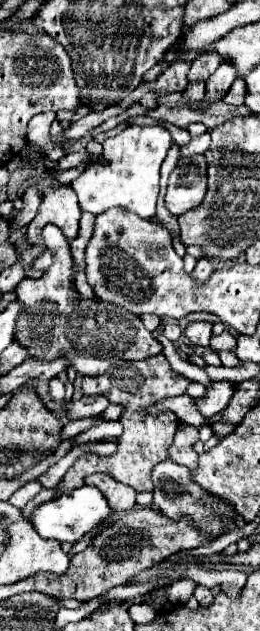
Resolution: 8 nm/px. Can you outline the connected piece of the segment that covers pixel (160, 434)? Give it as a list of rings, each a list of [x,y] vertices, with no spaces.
[[[157,354],[149,360],[141,362],[121,362],[111,366],[105,374],[97,378],[83,378],[83,396],[103,394],[111,404],[123,406],[123,416],[119,422],[123,424],[123,434],[117,438],[117,450],[111,456],[97,456],[93,452],[87,452],[77,460],[67,474],[57,484],[57,496],[63,492],[71,492],[79,488],[85,480],[85,476],[93,472],[101,472],[107,476],[113,476],[117,482],[125,482],[133,486],[137,492],[153,492],[151,472],[157,462],[169,460],[169,448],[173,444],[173,436],[179,426],[179,418],[173,412],[159,412],[159,414],[147,414],[147,408],[173,396],[181,396],[187,392],[189,378],[175,374],[163,354]]]

